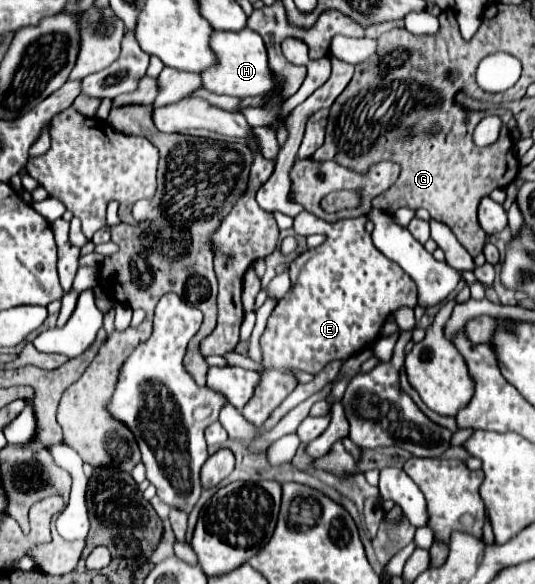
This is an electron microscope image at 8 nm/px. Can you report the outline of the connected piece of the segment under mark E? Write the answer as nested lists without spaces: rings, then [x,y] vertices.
[[[303,210],[295,222],[295,232],[321,232],[326,239],[319,248],[307,250],[297,256],[289,268],[291,274],[291,288],[273,308],[267,328],[261,336],[261,350],[263,350],[263,368],[267,372],[261,374],[261,384],[255,390],[255,396],[242,410],[243,416],[260,428],[271,413],[295,390],[297,380],[285,372],[285,368],[297,368],[305,372],[319,372],[331,360],[345,360],[355,352],[363,350],[369,342],[377,340],[379,328],[389,318],[389,314],[397,312],[403,306],[417,306],[417,286],[409,274],[405,274],[395,262],[385,258],[379,250],[375,250],[369,232],[365,230],[365,216],[345,218],[333,223],[325,222],[317,216]]]

